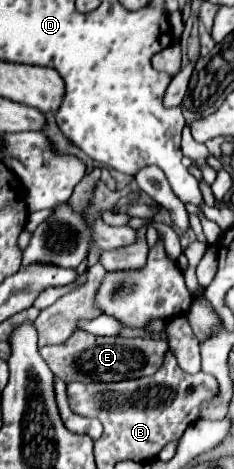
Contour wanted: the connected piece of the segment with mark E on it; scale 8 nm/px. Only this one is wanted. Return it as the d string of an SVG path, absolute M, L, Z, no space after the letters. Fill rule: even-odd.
M76 331L72 337L54 347L42 347L42 359L48 363L52 373L62 381L124 381L138 379L156 373L168 351L166 339L126 339L126 337L94 337L86 331Z

